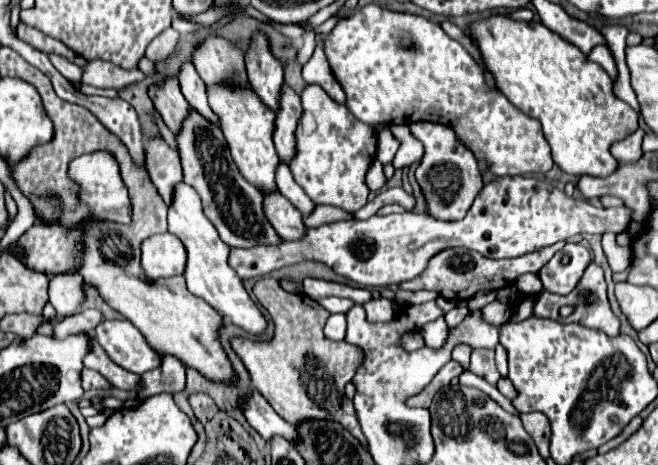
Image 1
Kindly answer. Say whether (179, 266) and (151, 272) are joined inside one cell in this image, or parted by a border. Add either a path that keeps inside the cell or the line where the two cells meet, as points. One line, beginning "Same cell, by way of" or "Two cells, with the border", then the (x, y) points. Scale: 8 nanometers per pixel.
Same cell, by way of (177, 263), (167, 267)

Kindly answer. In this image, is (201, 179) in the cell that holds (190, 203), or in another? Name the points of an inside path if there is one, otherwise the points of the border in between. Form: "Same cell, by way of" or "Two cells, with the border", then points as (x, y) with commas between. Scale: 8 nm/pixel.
Two cells, with the border (183, 181), (197, 191), (203, 203), (205, 216), (213, 222), (221, 240), (227, 246), (230, 246), (230, 249)

